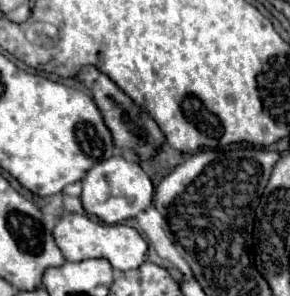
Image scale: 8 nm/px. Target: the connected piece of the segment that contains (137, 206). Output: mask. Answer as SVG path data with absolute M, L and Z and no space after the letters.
M110 157L106 161L100 161L88 171L82 183L84 183L82 191L84 209L100 217L104 223L122 223L126 219L136 217L138 213L142 213L152 205L154 197L152 181L148 179L148 175L142 171L140 165L130 163L124 157Z

